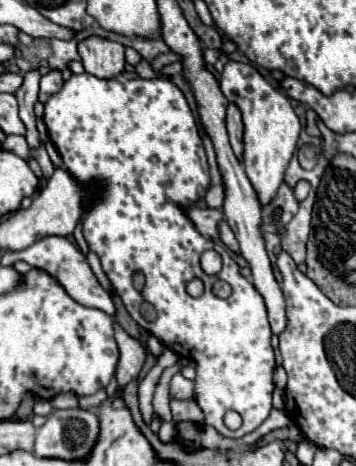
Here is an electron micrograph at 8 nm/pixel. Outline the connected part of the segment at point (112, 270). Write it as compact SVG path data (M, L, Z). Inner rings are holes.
M73 74L65 84L63 88L53 94L47 102L45 102L45 114L43 114L43 120L47 124L47 132L49 132L49 138L51 142L57 146L61 158L63 158L63 164L67 168L67 172L83 186L97 186L97 196L91 198L87 202L87 210L83 212L81 216L81 226L83 226L83 236L89 244L89 250L93 250L99 260L101 260L101 266L103 266L103 272L107 274L111 286L115 288L115 292L121 296L127 312L131 314L131 318L145 330L149 330L153 336L157 336L169 350L173 350L177 356L181 358L193 358L197 362L197 378L195 378L195 388L197 388L197 404L203 408L205 412L205 424L209 426L215 426L223 436L231 436L231 438L239 438L243 434L249 434L253 432L271 412L271 394L273 394L273 370L275 370L275 358L273 358L273 348L271 348L271 328L269 328L269 322L267 322L267 316L265 316L265 302L261 300L261 294L253 288L253 284L249 284L249 280L245 280L241 274L239 274L239 266L231 260L231 256L227 254L227 248L221 244L221 242L213 242L211 238L205 238L197 232L197 228L193 226L193 222L189 220L189 216L185 214L185 210L181 206L193 206L197 200L205 198L205 192L211 188L211 176L209 176L209 164L207 164L207 156L205 156L205 150L203 150L203 142L201 142L201 136L199 136L199 130L197 130L197 122L195 122L195 116L183 96L183 92L169 80L161 80L161 78L153 78L153 80L143 80L143 78L131 78L131 80L121 80L121 78L111 78L111 80L103 80L103 78L97 78L93 74ZM205 250L217 250L223 258L223 268L217 276L209 276L201 270L201 264L199 264L199 258ZM135 272L143 272L145 276L145 286L143 286L143 292L137 292L135 286L133 286L133 274ZM193 278L199 278L203 280L205 284L205 290L199 298L191 298L185 290L187 282L193 280ZM213 278L219 278L219 280L225 280L233 292L229 298L221 300L217 296L211 294L211 286L213 286ZM147 300L155 306L157 310L157 318L153 322L145 320L139 312L141 308L141 302ZM229 410L235 410L241 414L243 418L243 424L239 430L229 430L223 422L223 416L229 412Z

